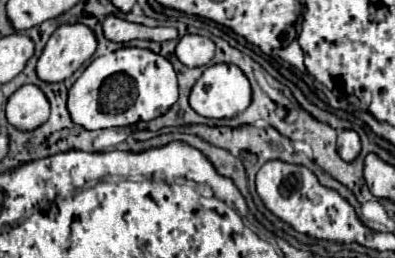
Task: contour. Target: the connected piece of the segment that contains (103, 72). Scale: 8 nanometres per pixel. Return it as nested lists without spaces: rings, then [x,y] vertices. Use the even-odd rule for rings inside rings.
[[[121,47],[109,55],[97,57],[69,89],[67,109],[75,125],[87,131],[127,127],[139,121],[151,121],[165,115],[177,101],[177,77],[173,65],[147,49]],[[133,93],[137,93],[133,101]]]

